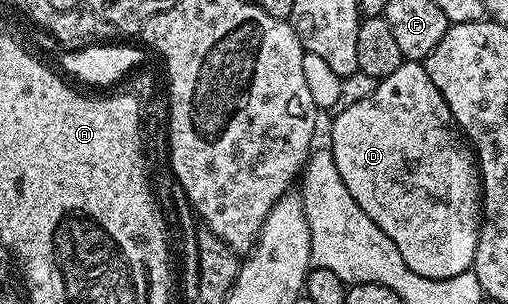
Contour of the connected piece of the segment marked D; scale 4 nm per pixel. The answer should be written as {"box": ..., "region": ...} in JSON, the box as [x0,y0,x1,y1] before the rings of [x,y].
{"box":[328,61,482,279],"region":[[[418,61],[402,62],[400,69],[396,69],[396,73],[378,80],[375,92],[371,96],[354,105],[348,105],[347,108],[339,110],[335,115],[328,150],[336,161],[336,169],[340,169],[340,177],[344,177],[344,185],[348,185],[348,193],[352,193],[352,197],[356,197],[356,205],[360,205],[360,209],[364,209],[364,213],[368,213],[368,217],[372,217],[372,221],[376,221],[376,225],[380,225],[380,229],[384,229],[384,233],[388,233],[388,237],[392,237],[392,245],[396,245],[396,249],[400,249],[400,257],[404,257],[408,269],[420,273],[420,277],[429,279],[447,279],[471,270],[474,266],[474,254],[478,244],[478,228],[482,222],[480,168],[467,140],[460,134],[444,97],[440,97],[440,89],[436,89],[436,85],[432,85],[432,77],[428,77],[425,66]]]}

